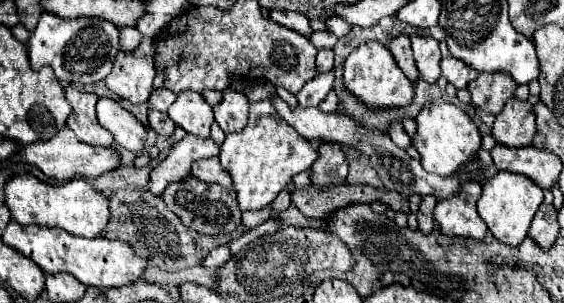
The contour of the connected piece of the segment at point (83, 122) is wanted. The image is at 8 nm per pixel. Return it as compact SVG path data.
M68 87L66 99L72 105L72 115L68 117L68 127L78 135L78 139L88 145L112 147L114 137L110 137L110 133L96 119L98 97L92 93L82 93L78 89Z

